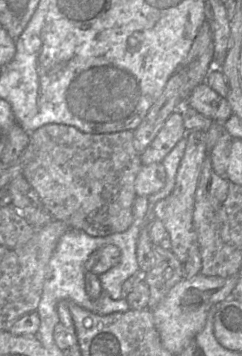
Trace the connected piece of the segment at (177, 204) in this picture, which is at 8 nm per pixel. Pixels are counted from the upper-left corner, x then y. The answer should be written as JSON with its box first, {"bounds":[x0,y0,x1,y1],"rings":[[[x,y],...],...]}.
{"bounds":[152,131,207,279],"rings":[[[188,131],[186,137],[187,144],[177,170],[174,189],[169,196],[156,202],[152,208],[152,216],[161,220],[168,232],[171,242],[170,249],[181,264],[183,279],[199,275],[202,267],[197,234],[193,226],[193,211],[199,176],[207,157],[205,131]]]}

